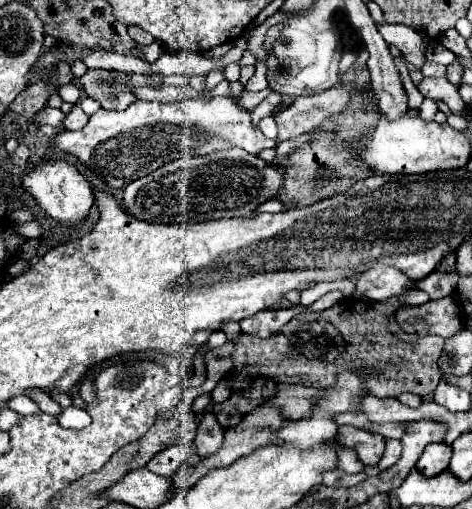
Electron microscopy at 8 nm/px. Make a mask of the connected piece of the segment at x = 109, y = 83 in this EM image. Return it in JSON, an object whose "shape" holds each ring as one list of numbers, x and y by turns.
{"shape":[[89,69,81,79,79,87,91,99,95,99,103,109,125,111,137,101,133,87,127,81,129,73,113,69]]}

